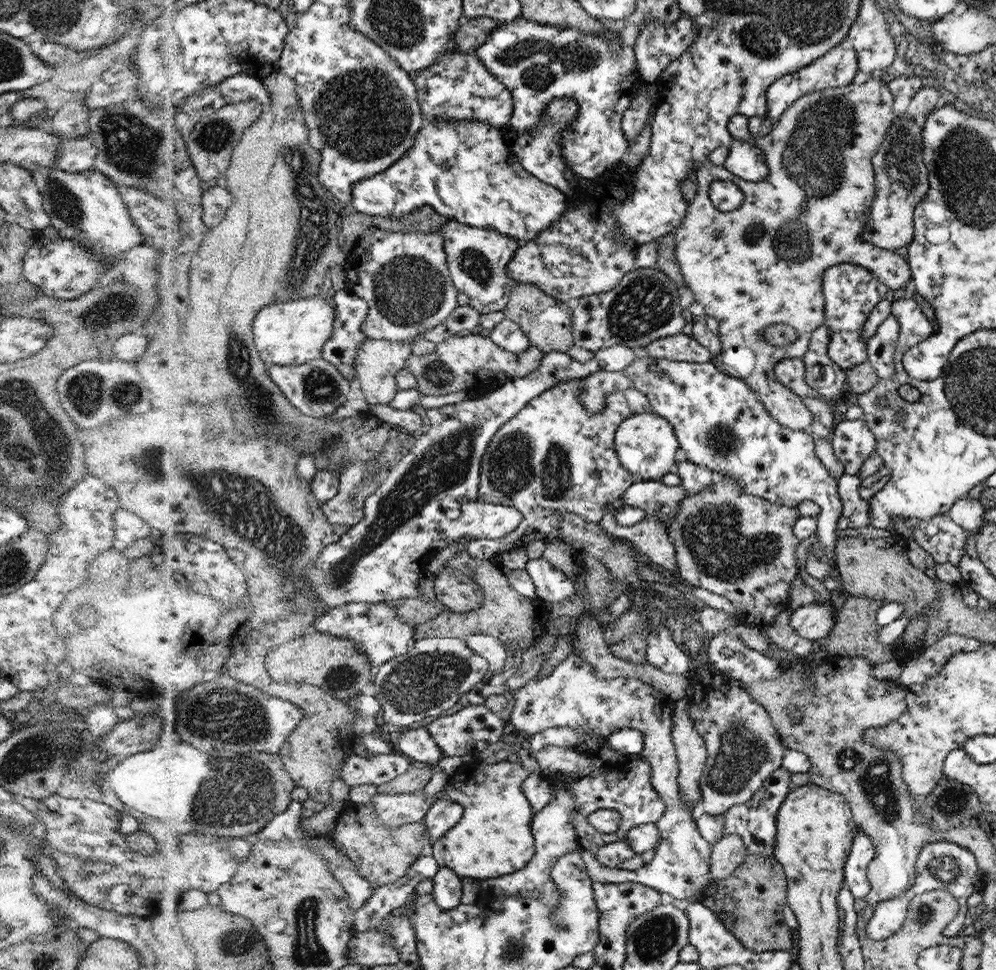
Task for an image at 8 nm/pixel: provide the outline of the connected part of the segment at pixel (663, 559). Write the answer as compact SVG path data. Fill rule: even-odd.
M608 506L603 508L604 518L598 522L600 527L614 538L634 542L634 547L652 561L665 568L666 574L677 570L676 549L673 538L667 534L663 520L656 515L645 517L632 526L620 526Z

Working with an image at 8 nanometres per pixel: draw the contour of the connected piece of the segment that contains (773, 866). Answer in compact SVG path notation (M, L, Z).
M747 855L730 876L712 879L699 894L697 902L718 915L724 927L750 950L759 953L788 951L793 945L794 929L790 929L783 918L783 911L787 908L785 870L774 857Z

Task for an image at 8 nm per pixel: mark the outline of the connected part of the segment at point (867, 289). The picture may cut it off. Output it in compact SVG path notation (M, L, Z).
M852 263L832 265L823 274L823 294L826 295L826 316L823 326L829 328L831 339L827 344L828 356L844 371L867 360L867 337L863 330L872 309L887 298L889 288L875 278L867 267Z

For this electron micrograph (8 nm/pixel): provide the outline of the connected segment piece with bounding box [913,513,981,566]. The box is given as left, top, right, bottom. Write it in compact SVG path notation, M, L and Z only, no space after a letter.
M938 514L930 519L922 519L914 524L914 539L935 561L935 563L950 562L958 565L966 552L967 540L972 536L978 536L979 528L975 530L965 530L956 524L948 514Z

